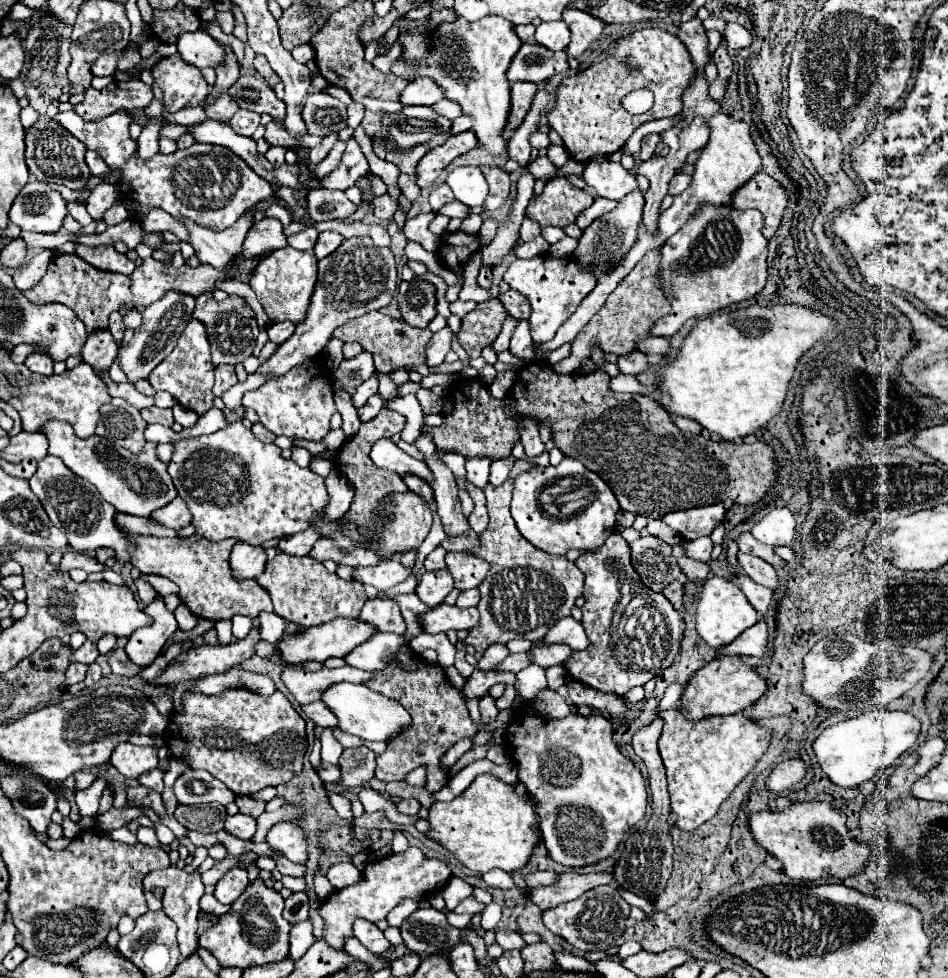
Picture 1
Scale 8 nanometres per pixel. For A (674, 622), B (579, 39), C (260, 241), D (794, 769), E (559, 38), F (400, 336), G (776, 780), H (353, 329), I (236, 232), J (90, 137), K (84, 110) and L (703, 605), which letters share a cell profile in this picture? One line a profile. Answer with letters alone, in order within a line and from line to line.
A
B
C
D G
E
F H
I
J
K
L

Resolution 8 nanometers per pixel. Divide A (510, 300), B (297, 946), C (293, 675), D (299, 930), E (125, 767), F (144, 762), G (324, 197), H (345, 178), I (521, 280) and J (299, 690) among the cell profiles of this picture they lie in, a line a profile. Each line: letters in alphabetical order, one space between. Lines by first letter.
A
B D
C J
E F
G
H
I

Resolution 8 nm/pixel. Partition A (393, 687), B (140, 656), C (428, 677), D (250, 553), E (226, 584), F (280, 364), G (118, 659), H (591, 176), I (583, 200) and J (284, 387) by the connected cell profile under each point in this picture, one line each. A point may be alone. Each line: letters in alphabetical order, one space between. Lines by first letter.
A C
B
D
E
F
G
H
I
J

